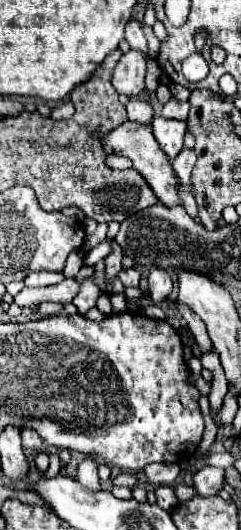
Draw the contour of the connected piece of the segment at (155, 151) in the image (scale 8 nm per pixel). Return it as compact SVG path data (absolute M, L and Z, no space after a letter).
M124 122L122 126L118 126L116 130L112 130L110 134L104 136L104 146L106 146L106 152L126 156L126 158L132 160L134 168L148 182L148 186L152 188L152 192L156 194L160 204L164 204L166 208L182 206L182 200L180 200L180 194L178 194L176 172L172 170L172 164L170 164L168 156L160 150L160 146L158 146L158 142L156 142L156 138L152 134L152 126L140 126L136 122Z

